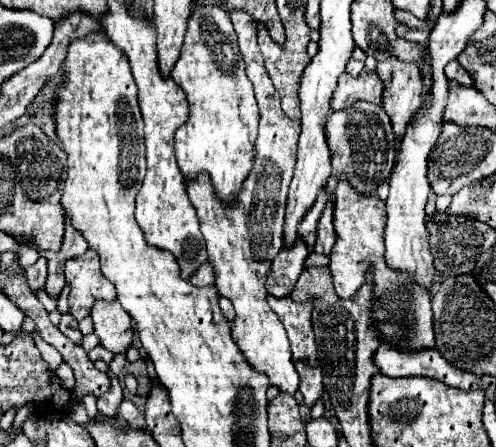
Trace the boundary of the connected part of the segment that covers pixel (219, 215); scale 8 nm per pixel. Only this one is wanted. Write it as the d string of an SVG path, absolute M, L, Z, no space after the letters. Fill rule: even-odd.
M231 13L231 21L239 37L239 49L245 61L247 77L255 85L255 97L261 111L259 137L255 145L255 169L243 185L239 205L231 205L231 209L215 201L215 193L211 193L211 185L207 185L207 181L193 181L191 185L187 185L187 193L193 207L197 209L201 233L207 241L209 263L215 269L215 287L219 295L227 297L235 307L235 319L231 323L233 341L241 349L251 369L255 369L257 373L265 373L269 377L269 383L279 391L295 395L295 391L299 389L299 375L291 359L285 329L267 305L265 277L269 273L273 257L283 247L285 203L289 181L295 169L299 123L291 121L283 113L279 93L275 91L267 71L263 69L263 57L257 45L257 23L251 21L247 13Z

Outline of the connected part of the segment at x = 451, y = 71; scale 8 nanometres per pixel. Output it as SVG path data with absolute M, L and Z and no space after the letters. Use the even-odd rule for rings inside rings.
M445 67L445 75L447 75L451 81L457 81L459 85L465 85L465 87L471 87L471 85L473 85L469 73L467 73L463 67Z

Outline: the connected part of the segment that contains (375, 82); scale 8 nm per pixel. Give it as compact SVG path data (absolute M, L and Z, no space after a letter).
M363 69L357 77L351 77L349 73L339 77L337 89L331 97L331 111L347 109L357 101L369 101L375 105L383 103L383 81L377 71Z

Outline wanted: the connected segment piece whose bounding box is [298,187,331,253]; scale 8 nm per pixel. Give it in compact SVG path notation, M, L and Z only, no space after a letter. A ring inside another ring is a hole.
M323 187L323 189L319 191L319 201L315 201L315 205L309 209L307 217L303 217L303 221L298 225L298 235L304 240L309 253L313 252L317 234L317 221L319 221L319 217L321 217L321 211L325 209L325 203L327 203L329 193L331 193L331 191L329 191L327 187Z

